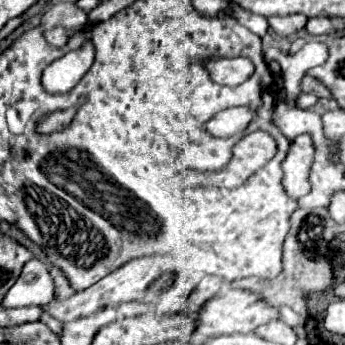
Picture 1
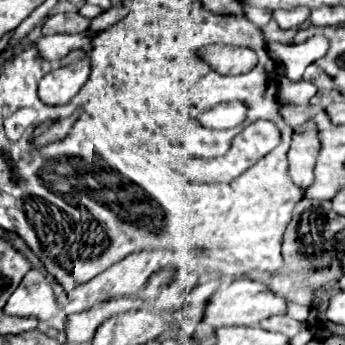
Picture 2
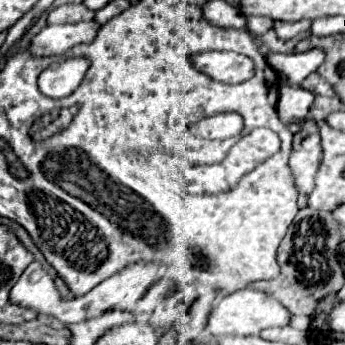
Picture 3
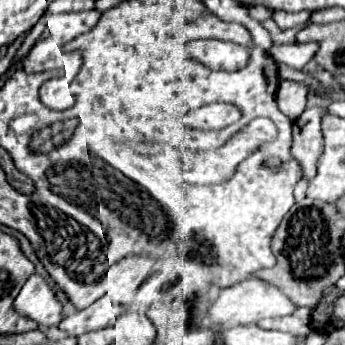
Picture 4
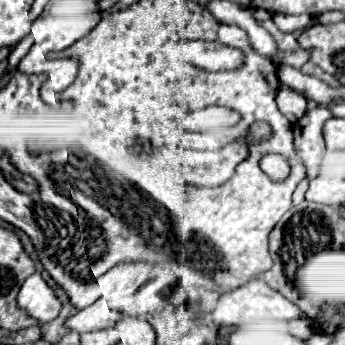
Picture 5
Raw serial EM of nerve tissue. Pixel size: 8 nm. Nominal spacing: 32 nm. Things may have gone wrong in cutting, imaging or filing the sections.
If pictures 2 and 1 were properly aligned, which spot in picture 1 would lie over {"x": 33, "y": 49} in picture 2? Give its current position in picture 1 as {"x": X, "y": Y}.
{"x": 34, "y": 40}

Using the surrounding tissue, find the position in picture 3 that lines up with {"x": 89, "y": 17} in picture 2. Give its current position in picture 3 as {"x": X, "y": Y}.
{"x": 90, "y": 8}

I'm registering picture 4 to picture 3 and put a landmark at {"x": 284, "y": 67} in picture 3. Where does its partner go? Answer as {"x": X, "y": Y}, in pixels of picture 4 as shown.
{"x": 282, "y": 56}

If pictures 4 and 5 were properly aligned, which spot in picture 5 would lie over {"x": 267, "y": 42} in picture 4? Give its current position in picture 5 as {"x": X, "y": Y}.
{"x": 267, "y": 44}

